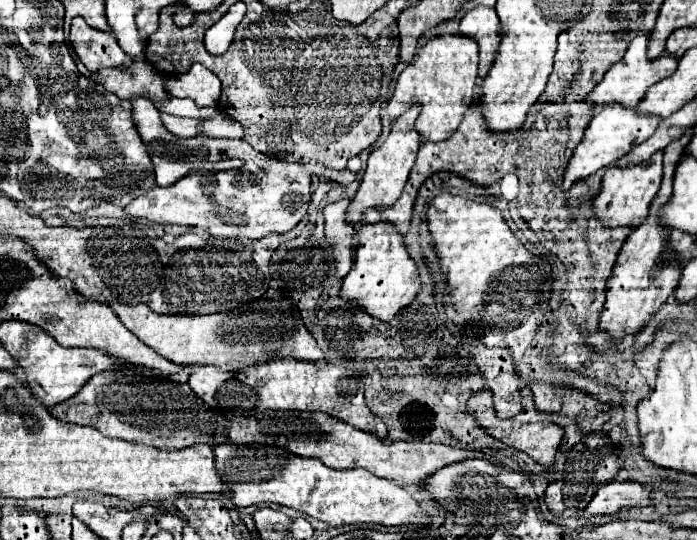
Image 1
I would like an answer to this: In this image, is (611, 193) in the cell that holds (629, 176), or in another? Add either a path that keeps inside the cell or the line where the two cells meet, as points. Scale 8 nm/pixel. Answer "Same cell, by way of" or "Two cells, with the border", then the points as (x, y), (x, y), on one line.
Same cell, by way of (614, 186)

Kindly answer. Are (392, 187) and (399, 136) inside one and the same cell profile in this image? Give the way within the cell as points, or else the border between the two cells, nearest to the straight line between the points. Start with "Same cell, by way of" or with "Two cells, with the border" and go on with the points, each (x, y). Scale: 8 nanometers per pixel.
Same cell, by way of (402, 153)

